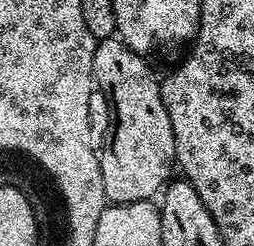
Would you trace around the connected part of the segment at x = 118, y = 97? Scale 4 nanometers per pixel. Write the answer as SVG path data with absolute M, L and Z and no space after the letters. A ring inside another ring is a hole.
M115 37L100 41L95 46L95 81L100 91L106 95L109 106L107 134L103 137L103 148L99 150L101 183L105 187L107 200L112 205L152 200L156 196L154 193L158 194L172 180L171 168L174 170L177 165L173 127L169 123L169 111L165 111L159 90L161 81L158 76L155 78L154 71L143 61L146 60L140 54Z

